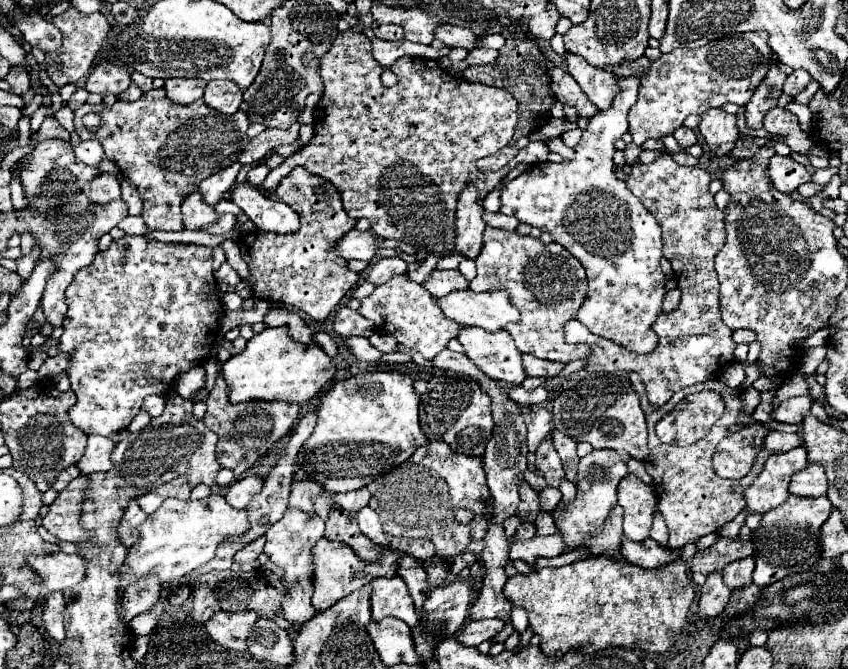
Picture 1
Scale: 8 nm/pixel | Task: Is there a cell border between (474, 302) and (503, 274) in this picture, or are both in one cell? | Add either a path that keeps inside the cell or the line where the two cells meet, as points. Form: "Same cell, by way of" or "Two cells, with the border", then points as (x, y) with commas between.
Two cells, with the border (470, 288), (471, 291), (479, 293), (502, 290), (508, 293), (509, 301), (519, 310), (520, 321), (508, 324), (508, 326), (506, 326), (506, 330)

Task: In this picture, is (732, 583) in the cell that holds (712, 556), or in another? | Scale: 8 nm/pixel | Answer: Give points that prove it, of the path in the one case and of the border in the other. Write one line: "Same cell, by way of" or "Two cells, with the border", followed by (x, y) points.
Two cells, with the border (722, 572), (723, 569), (725, 569), (725, 567), (729, 563), (732, 563), (733, 561), (738, 561), (739, 559), (744, 559), (745, 557), (753, 556)

